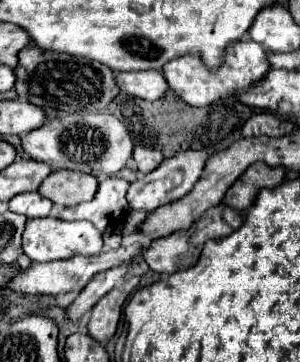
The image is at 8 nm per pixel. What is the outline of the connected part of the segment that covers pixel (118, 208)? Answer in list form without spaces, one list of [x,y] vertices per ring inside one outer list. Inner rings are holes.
[[[106,177],[100,181],[98,193],[92,201],[82,203],[78,207],[66,207],[60,213],[60,219],[86,219],[96,225],[98,231],[106,231],[108,227],[122,221],[128,213],[128,181],[120,177]]]

